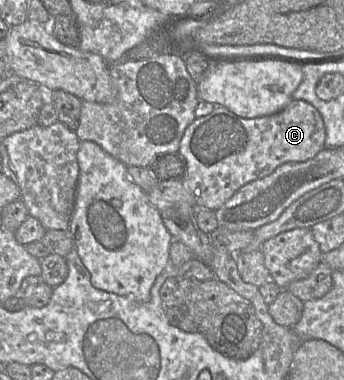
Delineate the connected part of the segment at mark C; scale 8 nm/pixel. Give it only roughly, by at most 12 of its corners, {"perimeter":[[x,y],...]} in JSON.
{"perimeter":[[292,99],[246,119],[196,118],[178,154],[194,206],[325,148],[320,113]]}

